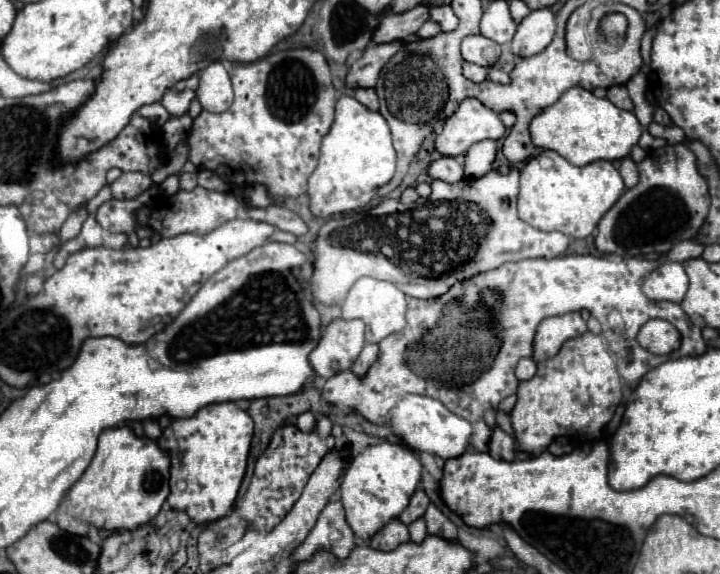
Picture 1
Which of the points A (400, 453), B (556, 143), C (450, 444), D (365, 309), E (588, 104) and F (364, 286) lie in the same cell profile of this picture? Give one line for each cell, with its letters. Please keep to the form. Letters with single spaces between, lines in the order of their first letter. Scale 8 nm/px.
A
B E
C
D F

